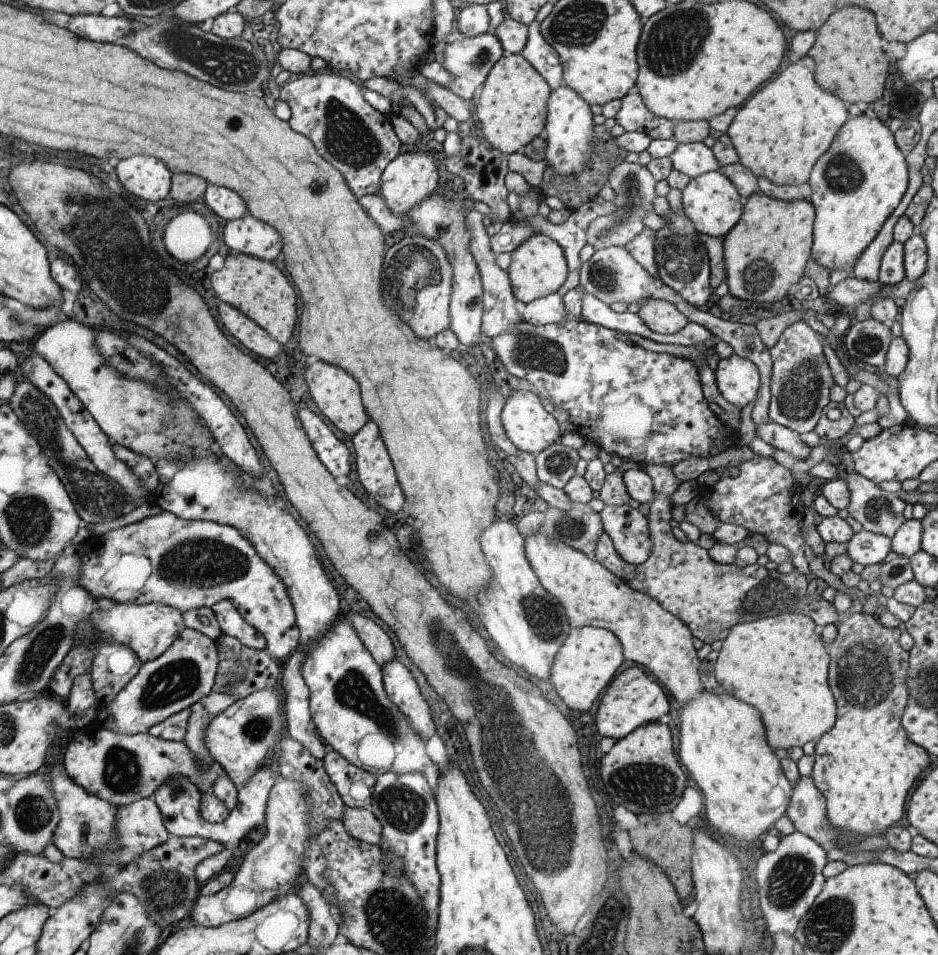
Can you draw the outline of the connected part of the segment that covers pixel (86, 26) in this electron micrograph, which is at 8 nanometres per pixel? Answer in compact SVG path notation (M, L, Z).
M73 15L68 22L70 32L98 42L120 42L135 27L139 25L123 16Z

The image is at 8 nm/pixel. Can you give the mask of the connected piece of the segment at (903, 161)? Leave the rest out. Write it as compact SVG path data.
M865 109L860 116L850 116L811 171L808 184L811 187L810 202L815 207L811 259L830 272L855 265L907 194L909 169L906 153L898 148L895 134L885 125Z

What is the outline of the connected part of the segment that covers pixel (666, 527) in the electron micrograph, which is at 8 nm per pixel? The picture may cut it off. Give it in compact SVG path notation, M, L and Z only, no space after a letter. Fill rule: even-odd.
M644 463L641 468L650 476L653 484L651 512L649 522L651 552L650 557L640 565L630 565L616 553L608 534L599 537L595 557L596 561L610 569L632 589L646 593L651 600L657 601L667 612L679 618L691 633L703 643L712 645L715 641L724 641L733 627L788 612L799 612L808 617L818 618L816 609L822 608L820 614L834 614L832 604L810 600L804 593L804 579L796 568L790 574L781 574L777 570L767 570L754 565L719 564L710 559L707 550L700 548L697 542L680 541L672 533L669 522L672 519L670 501L674 499L681 482L676 478L672 467L657 463ZM714 624L709 630L708 625Z

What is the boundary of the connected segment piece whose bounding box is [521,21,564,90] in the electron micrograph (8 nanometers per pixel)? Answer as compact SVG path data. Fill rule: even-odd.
M537 21L528 26L527 44L522 50L521 56L526 57L527 61L546 78L552 90L564 85L563 64L559 54L544 38L541 24Z

